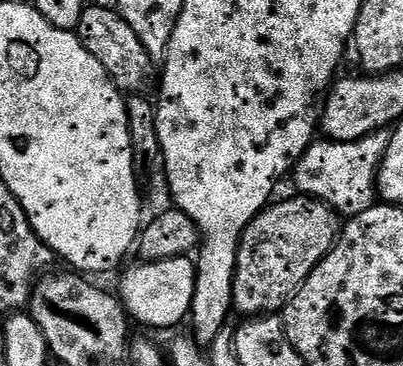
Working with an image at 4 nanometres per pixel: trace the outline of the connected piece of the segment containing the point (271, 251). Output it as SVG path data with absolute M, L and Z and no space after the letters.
M295 194L295 199L282 199L271 202L247 225L238 243L236 257L236 273L232 285L234 298L233 310L242 317L270 317L281 312L290 302L290 298L304 285L306 278L316 269L320 261L334 247L340 230L340 216L326 203L319 199L307 198L305 195Z

